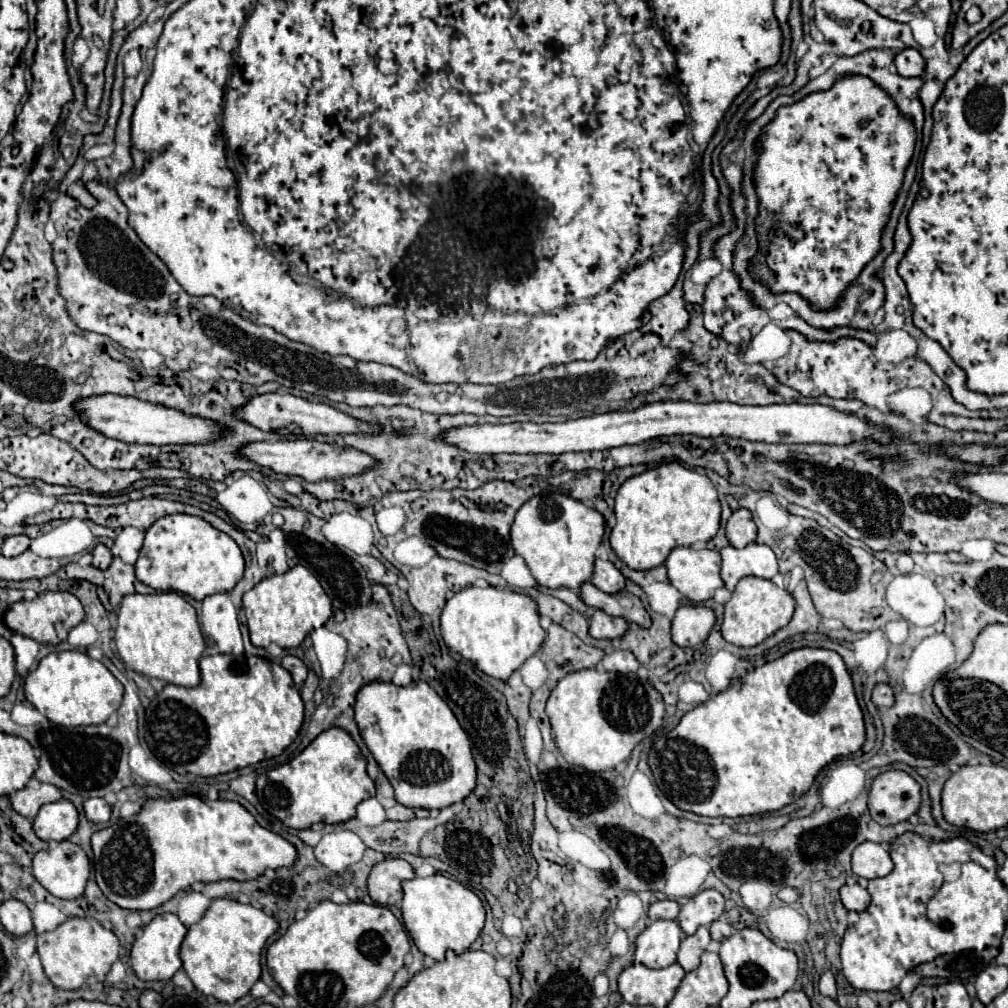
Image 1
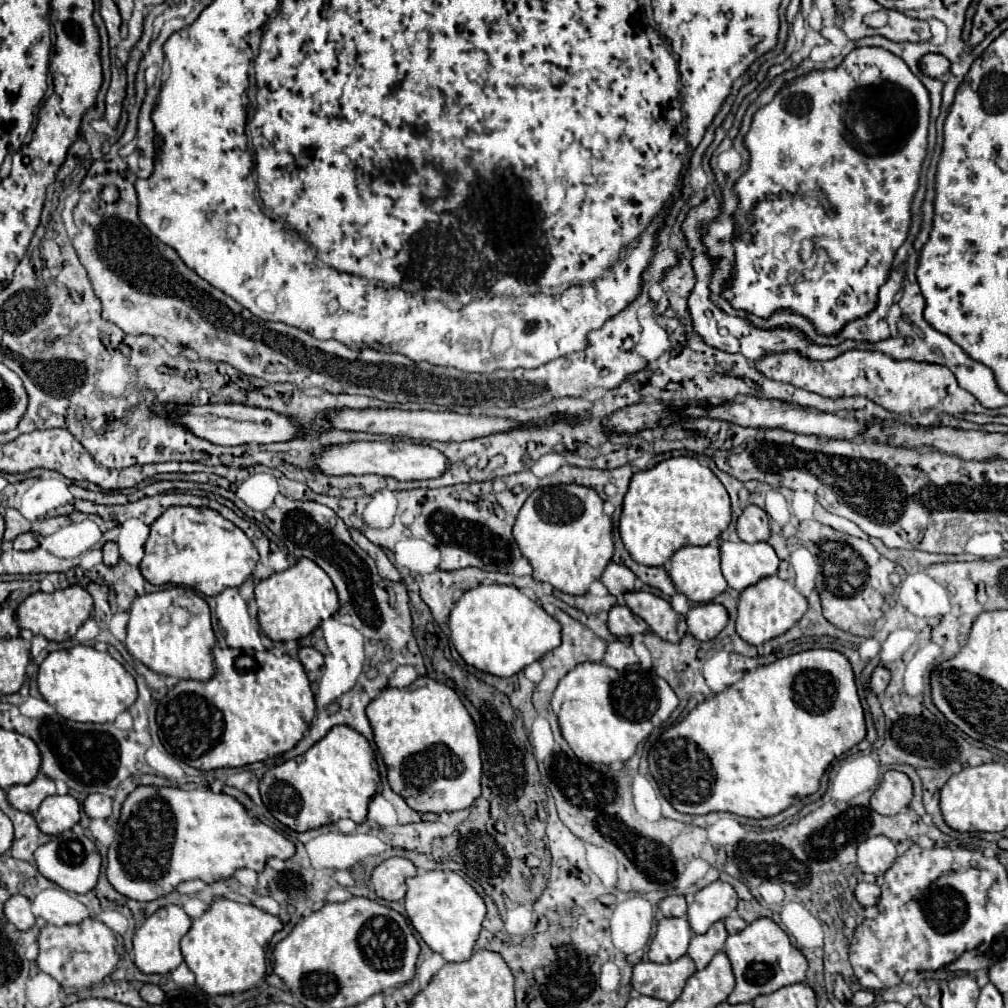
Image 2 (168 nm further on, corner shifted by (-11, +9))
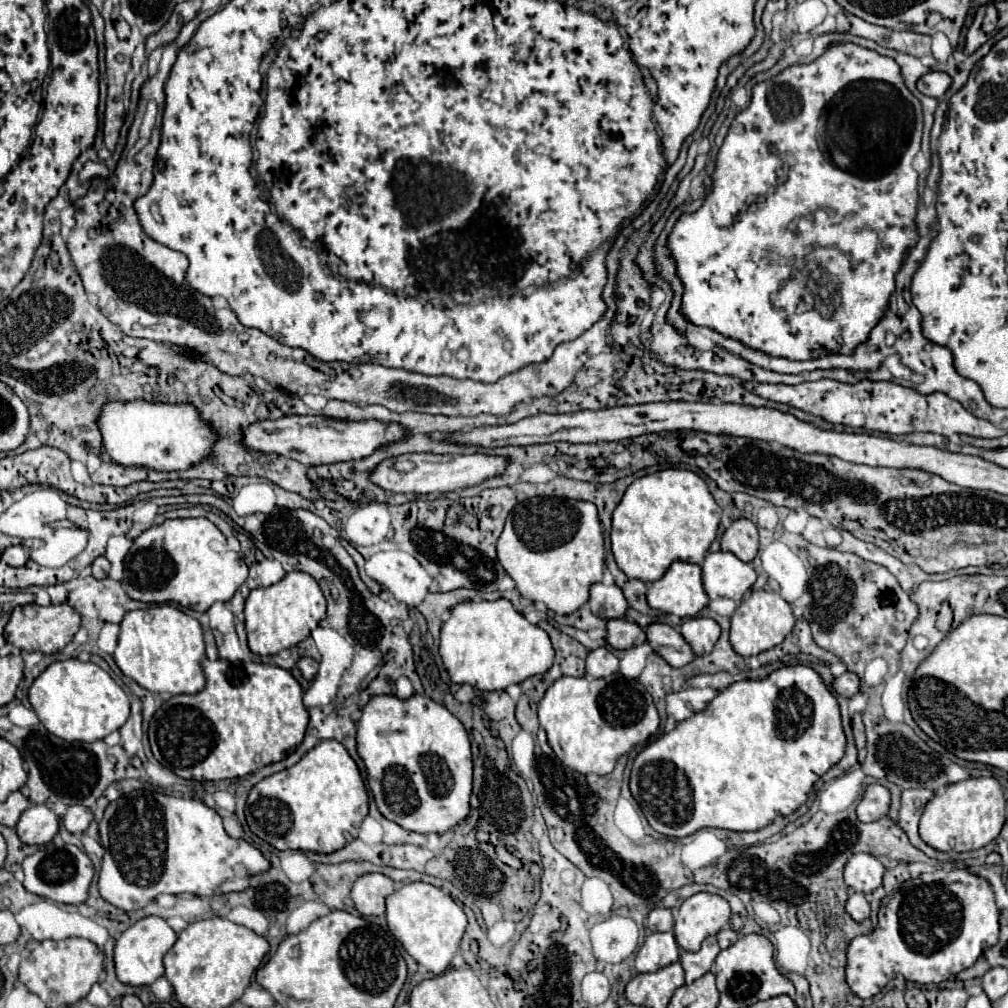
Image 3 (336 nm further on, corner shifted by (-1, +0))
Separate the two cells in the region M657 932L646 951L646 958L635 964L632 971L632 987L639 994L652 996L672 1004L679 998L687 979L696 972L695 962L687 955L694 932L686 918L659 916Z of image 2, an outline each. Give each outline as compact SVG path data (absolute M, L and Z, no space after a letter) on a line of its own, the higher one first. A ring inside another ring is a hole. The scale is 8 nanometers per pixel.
M659 916L657 932L646 951L651 962L673 962L687 955L694 932L686 918Z
M688 955L667 963L645 958L633 966L631 985L639 994L665 1000L671 1005L694 972L695 962Z

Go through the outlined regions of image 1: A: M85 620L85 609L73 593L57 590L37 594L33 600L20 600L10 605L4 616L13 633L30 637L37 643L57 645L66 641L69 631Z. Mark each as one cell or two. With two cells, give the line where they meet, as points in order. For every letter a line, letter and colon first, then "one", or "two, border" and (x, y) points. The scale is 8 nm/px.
A: one

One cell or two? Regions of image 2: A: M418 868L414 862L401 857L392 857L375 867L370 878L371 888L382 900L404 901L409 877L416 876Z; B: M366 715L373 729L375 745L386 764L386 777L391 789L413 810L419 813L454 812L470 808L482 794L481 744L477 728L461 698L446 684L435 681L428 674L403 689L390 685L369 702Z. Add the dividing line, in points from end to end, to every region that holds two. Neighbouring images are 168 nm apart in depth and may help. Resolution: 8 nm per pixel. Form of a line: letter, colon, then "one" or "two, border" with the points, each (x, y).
A: one
B: one

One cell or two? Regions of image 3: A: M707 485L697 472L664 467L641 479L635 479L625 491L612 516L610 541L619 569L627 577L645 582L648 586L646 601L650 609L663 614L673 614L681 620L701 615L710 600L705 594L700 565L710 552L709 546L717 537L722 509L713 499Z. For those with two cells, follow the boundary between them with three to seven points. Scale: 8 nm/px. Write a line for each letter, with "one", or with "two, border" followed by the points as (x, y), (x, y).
A: two, border (699, 565), (685, 560), (675, 560), (658, 579), (649, 581), (646, 584)

